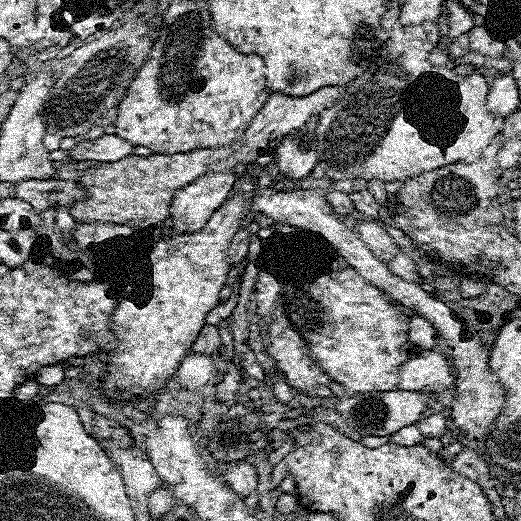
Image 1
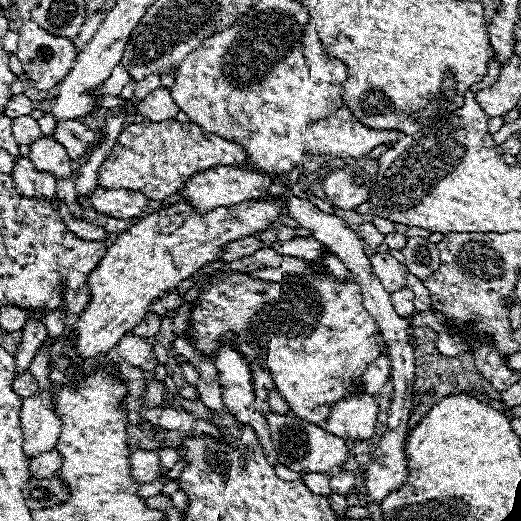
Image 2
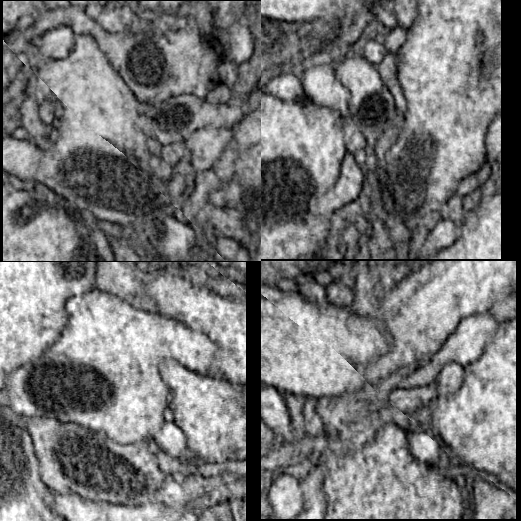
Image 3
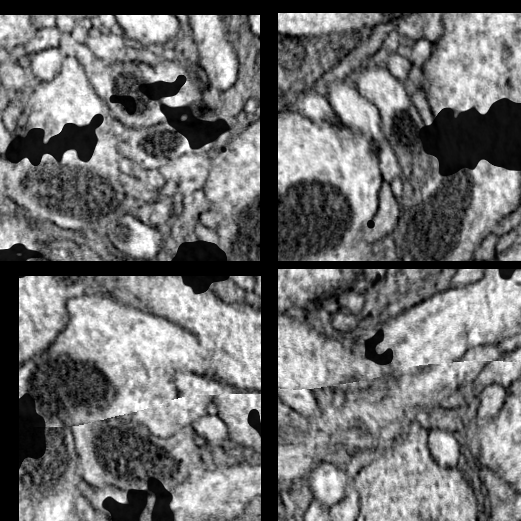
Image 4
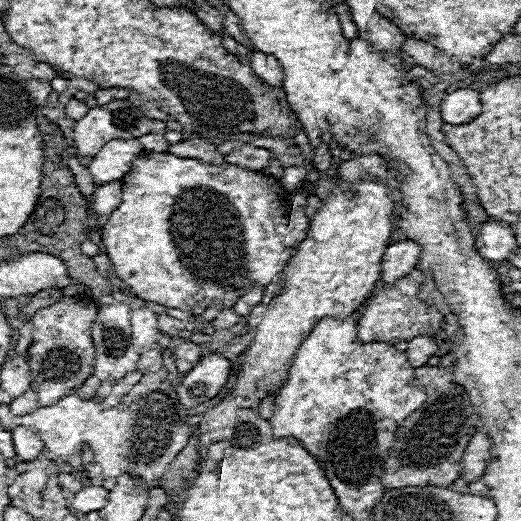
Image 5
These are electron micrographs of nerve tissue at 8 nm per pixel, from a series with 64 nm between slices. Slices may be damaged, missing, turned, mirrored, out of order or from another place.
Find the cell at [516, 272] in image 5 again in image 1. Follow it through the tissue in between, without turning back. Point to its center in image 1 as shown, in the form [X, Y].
[41, 193]

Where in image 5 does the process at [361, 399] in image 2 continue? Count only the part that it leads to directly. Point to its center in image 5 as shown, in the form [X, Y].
[114, 161]

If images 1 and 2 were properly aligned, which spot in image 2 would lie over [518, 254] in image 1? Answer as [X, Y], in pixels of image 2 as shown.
[512, 337]

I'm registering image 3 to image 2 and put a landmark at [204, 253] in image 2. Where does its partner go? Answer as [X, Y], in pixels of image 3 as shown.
[269, 311]

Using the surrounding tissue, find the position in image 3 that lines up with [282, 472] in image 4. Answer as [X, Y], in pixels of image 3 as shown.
[234, 490]

